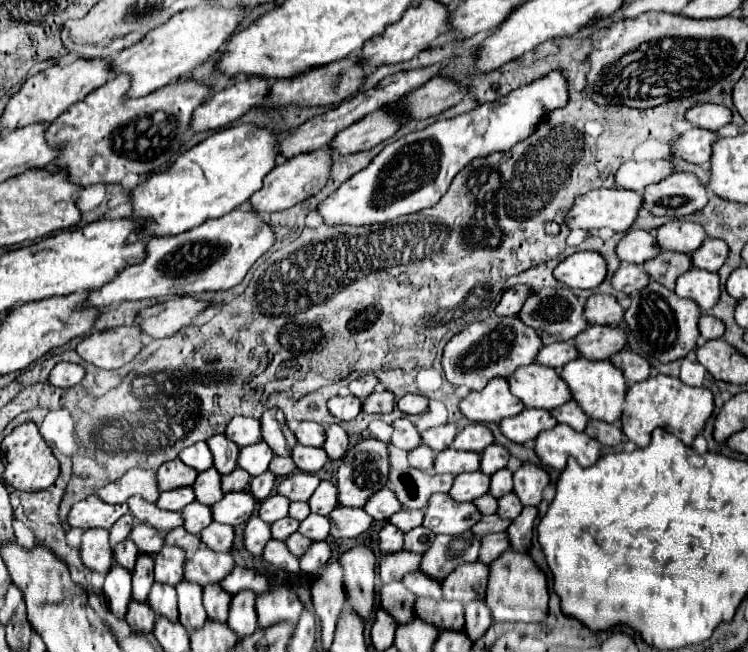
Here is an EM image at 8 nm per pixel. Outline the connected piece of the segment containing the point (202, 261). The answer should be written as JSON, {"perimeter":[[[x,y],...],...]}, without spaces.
{"perimeter":[[[235,208],[221,218],[205,220],[201,226],[167,238],[153,238],[147,246],[147,258],[141,264],[125,268],[117,280],[111,280],[97,292],[91,292],[89,302],[101,310],[121,300],[163,298],[171,294],[199,294],[205,290],[229,290],[237,286],[259,256],[275,244],[275,230],[253,210]]]}

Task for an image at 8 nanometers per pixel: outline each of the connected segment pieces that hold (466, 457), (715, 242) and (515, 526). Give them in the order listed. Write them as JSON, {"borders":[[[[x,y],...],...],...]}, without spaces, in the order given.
{"borders":[[[[447,448],[437,454],[435,458],[435,472],[437,474],[461,474],[473,472],[481,466],[481,454],[477,452],[461,452],[455,448]]],[[[707,238],[705,244],[693,252],[693,266],[717,272],[729,256],[729,246],[721,238]]],[[[525,506],[523,512],[517,516],[517,520],[513,520],[513,524],[507,528],[513,550],[529,550],[537,512],[539,512],[537,506]]]]}

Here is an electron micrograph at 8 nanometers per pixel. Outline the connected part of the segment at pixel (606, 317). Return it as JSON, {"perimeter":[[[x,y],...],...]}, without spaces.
{"perimeter":[[[593,294],[585,302],[585,318],[589,324],[619,324],[623,320],[625,308],[609,294]]]}

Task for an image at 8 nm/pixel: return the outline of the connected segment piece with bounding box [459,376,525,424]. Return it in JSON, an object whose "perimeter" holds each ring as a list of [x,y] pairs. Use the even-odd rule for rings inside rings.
{"perimeter":[[[493,378],[483,390],[469,392],[461,400],[461,412],[473,422],[501,422],[507,416],[519,414],[525,404],[511,394],[507,378]]]}

